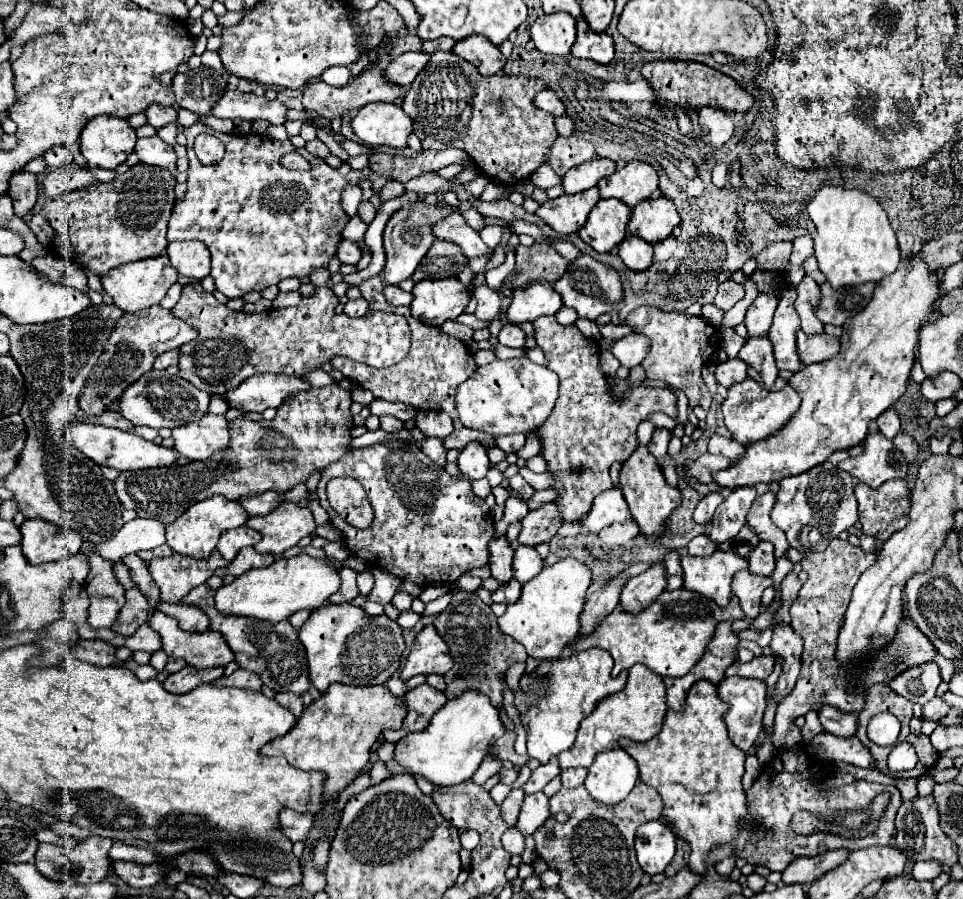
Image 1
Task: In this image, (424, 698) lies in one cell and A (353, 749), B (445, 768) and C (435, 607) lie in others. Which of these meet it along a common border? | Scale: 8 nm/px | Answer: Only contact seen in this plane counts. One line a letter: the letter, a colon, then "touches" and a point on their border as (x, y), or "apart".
A: touches (401, 722)
B: touches (426, 727)
C: apart

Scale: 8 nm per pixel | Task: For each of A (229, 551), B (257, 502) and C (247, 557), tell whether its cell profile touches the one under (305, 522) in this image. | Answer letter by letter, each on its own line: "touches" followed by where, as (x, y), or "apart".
A: touches (257, 531)
B: touches (266, 513)
C: touches (263, 553)

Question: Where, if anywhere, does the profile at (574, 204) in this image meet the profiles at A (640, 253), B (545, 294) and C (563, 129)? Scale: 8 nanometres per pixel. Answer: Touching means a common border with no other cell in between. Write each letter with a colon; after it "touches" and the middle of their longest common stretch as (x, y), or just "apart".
A: apart
B: apart
C: apart

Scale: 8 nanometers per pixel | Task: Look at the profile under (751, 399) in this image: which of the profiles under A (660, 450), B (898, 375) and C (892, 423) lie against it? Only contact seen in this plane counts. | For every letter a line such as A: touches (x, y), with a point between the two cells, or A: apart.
A: apart
B: touches (786, 421)
C: apart

